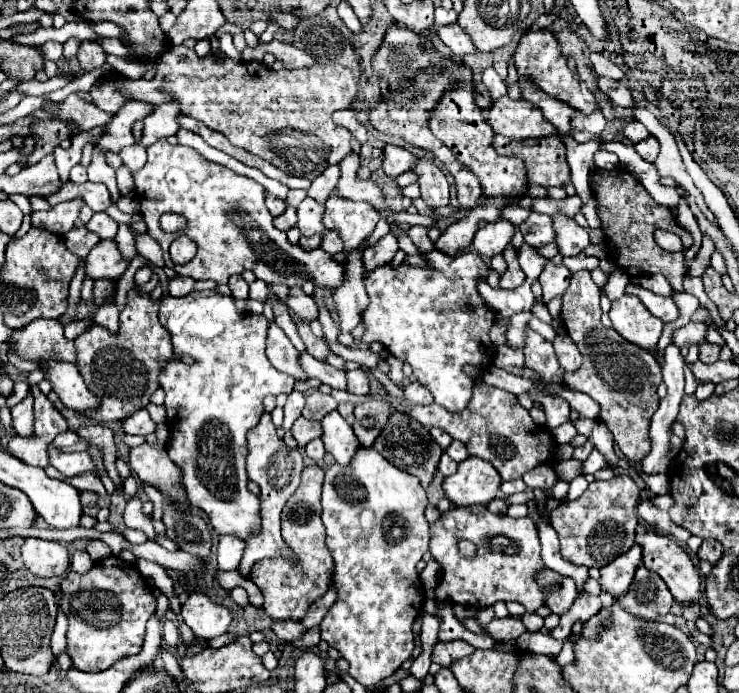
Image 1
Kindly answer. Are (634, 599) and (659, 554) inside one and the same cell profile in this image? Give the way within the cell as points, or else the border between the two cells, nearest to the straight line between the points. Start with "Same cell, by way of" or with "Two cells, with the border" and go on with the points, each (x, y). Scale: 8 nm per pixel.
Two cells, with the border (643, 565), (648, 571), (653, 571), (660, 575), (668, 586), (673, 601)

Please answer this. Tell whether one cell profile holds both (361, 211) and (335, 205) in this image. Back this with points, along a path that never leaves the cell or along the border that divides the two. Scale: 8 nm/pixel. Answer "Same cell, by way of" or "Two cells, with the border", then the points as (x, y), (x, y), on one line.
Same cell, by way of (348, 206)

